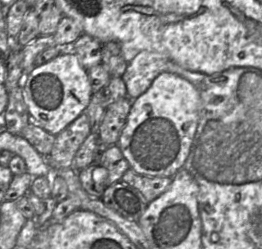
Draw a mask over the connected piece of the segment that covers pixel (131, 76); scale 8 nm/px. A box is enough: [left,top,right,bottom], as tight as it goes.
[122,52,186,99]

